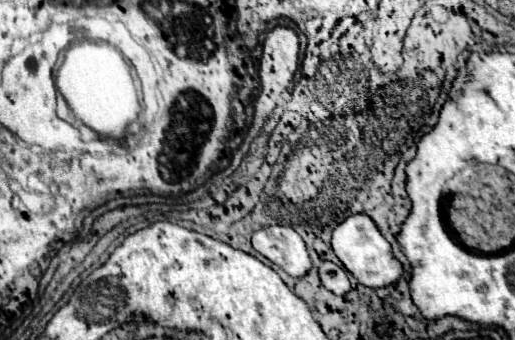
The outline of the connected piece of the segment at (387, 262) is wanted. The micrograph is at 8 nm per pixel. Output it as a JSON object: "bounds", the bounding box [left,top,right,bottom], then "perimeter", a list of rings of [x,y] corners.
{"bounds":[333,214,403,274],"perimeter":[[[353,214],[333,230],[333,250],[351,274],[403,274],[403,264],[393,256],[391,244],[367,214]]]}

